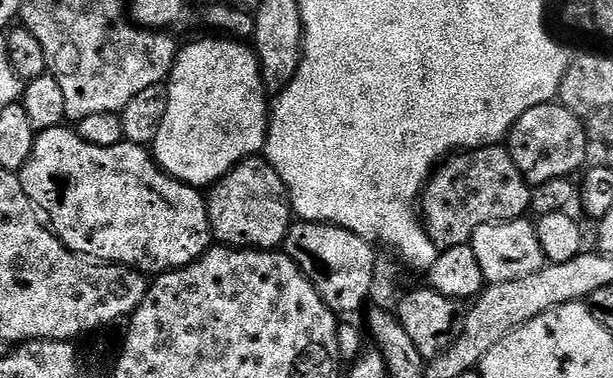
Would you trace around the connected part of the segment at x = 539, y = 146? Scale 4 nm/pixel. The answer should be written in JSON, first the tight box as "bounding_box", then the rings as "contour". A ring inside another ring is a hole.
{"bounding_box":[506,101,590,185],"contour":[[[556,101],[526,109],[508,132],[506,146],[514,165],[518,165],[522,177],[530,185],[574,176],[576,170],[579,172],[585,166],[584,158],[590,150],[584,119]]]}

